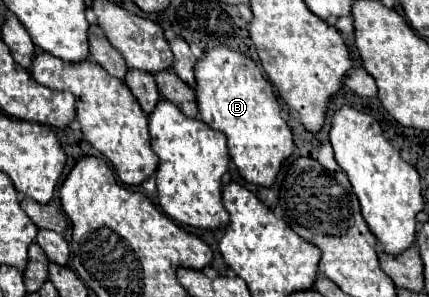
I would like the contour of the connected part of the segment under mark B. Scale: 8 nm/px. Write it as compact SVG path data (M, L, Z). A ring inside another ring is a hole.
M224 44L206 48L204 56L194 64L194 78L200 118L214 130L226 134L230 158L242 178L258 186L270 186L280 164L294 150L290 126L280 116L280 104L270 80L250 56L240 50L230 50Z

